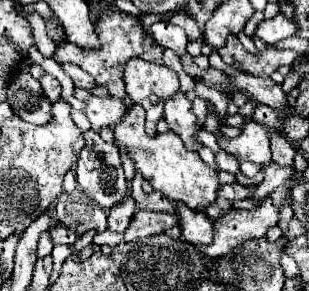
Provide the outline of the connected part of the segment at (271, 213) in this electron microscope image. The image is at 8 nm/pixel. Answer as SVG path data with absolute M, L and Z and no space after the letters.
M273 200L261 202L257 208L247 212L227 212L221 216L219 222L215 222L215 240L207 248L197 248L203 252L203 256L215 260L219 256L225 256L233 252L239 244L253 240L253 238L265 237L268 228L279 222L279 206L273 204Z

